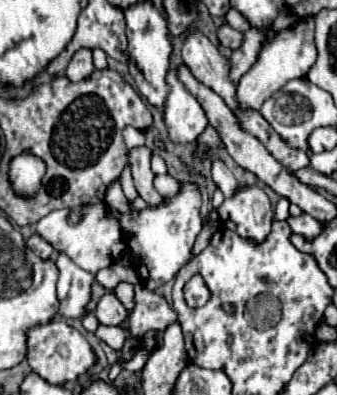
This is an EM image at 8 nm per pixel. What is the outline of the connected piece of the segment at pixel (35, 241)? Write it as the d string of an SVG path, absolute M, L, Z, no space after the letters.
M38 234L30 236L30 240L28 240L26 244L28 244L28 248L34 250L42 260L48 260L48 258L52 256L52 252L54 252L54 248L52 248L42 236L38 236Z

